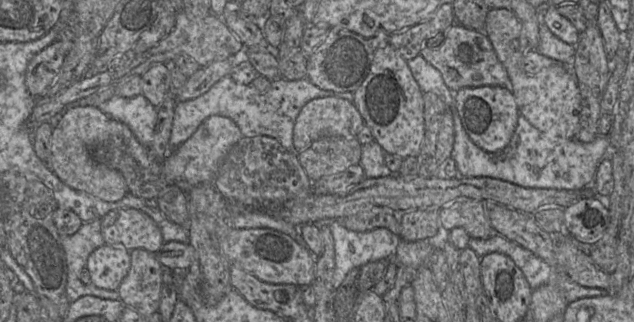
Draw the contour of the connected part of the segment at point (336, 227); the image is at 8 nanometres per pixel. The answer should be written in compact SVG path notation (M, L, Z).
M333 220L328 226L334 241L334 289L352 268L372 261L394 259L396 247L401 240L400 236L386 228L356 232L347 229L340 220Z

